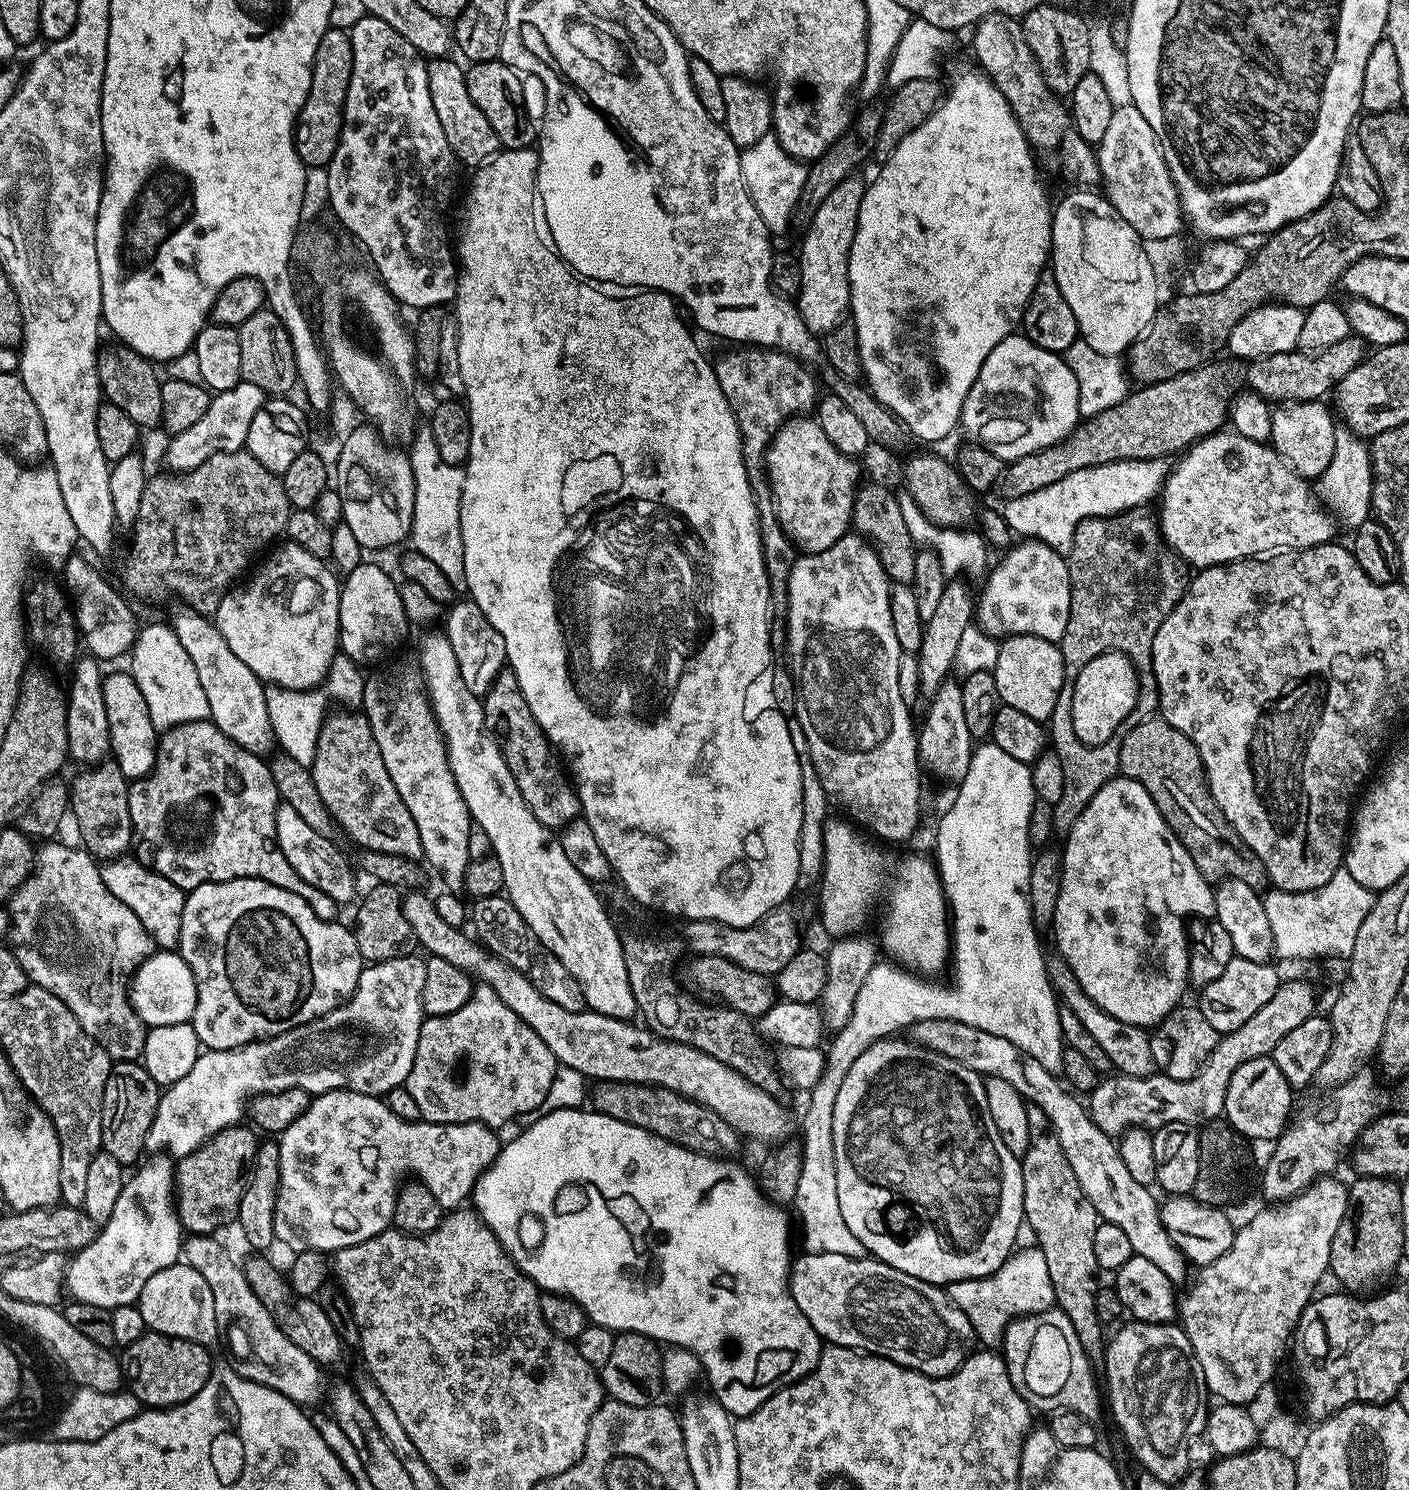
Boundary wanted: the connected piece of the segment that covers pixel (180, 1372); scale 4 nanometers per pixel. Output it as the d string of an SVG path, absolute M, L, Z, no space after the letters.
M145 1331L138 1342L123 1349L122 1372L130 1391L148 1408L173 1408L186 1402L206 1386L214 1367L212 1352L201 1344L166 1334Z

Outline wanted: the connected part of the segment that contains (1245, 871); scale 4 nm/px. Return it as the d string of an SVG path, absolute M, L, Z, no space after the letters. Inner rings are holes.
M1162 718L1144 720L1140 725L1135 726L1122 742L1120 772L1132 780L1142 782L1142 786L1146 786L1146 794L1150 794L1150 798L1172 794L1172 804L1176 810L1170 810L1170 814L1166 817L1166 822L1170 827L1180 826L1182 830L1177 830L1177 832L1188 832L1192 836L1190 840L1198 840L1196 836L1202 836L1202 840L1210 840L1210 842L1214 840L1212 844L1190 844L1198 854L1202 854L1200 858L1194 858L1194 862L1208 881L1218 882L1218 872L1228 870L1228 866L1220 866L1222 848L1226 846L1226 850L1228 848L1240 850L1236 854L1238 858L1236 858L1234 866L1230 866L1230 868L1234 868L1232 874L1238 874L1238 880L1247 884L1254 882L1254 889L1260 890L1265 887L1268 875L1262 862L1257 856L1250 856L1246 850L1242 850L1242 838L1234 838L1235 831L1226 823L1218 802L1212 801L1212 795L1208 789L1208 779L1202 766L1202 758L1194 746L1194 742L1190 742L1190 738L1186 738L1186 734L1174 730L1174 726L1170 726ZM1201 804L1206 804L1210 809L1210 818L1197 811Z

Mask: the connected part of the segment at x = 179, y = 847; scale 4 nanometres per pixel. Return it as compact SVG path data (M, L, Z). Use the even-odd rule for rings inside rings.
M211 719L186 722L185 724L179 724L167 729L159 737L156 745L156 761L150 775L143 776L140 780L133 780L128 786L135 859L139 860L142 864L148 865L158 874L162 874L162 878L170 878L170 882L174 882L174 886L185 890L191 890L203 884L213 884L214 882L226 882L227 880L255 876L257 880L265 880L282 890L290 890L290 894L298 894L298 898L305 900L310 906L310 910L314 910L314 914L318 914L318 918L336 920L338 906L334 902L334 898L330 898L330 894L322 894L322 890L318 890L314 886L307 884L302 878L298 878L298 870L294 870L294 866L290 866L290 862L286 862L286 854L282 854L282 850L278 846L276 841L276 807L282 801L278 790L275 788L274 778L271 777L269 765L264 760L263 762L260 760L263 759L257 753L248 752L242 746L234 743L230 738L226 738L226 734L222 734L222 730L218 730L218 726L212 723Z

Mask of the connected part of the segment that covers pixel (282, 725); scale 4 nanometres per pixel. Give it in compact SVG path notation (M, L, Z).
M340 654L332 661L327 681L318 688L299 692L289 688L269 687L266 691L266 710L270 716L272 735L279 751L302 766L311 769L318 734L324 725L325 716L329 715L330 709L333 707L333 705L331 706L332 700L337 700L340 703L337 705L343 706L345 709L359 709L364 702L365 679L365 673L354 661L348 656Z

